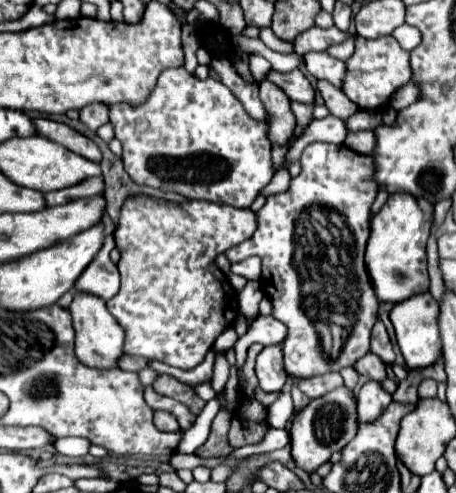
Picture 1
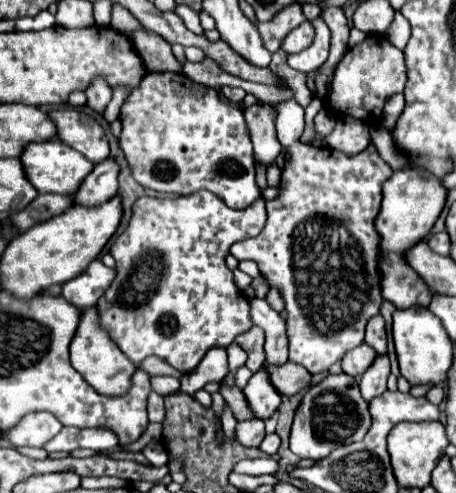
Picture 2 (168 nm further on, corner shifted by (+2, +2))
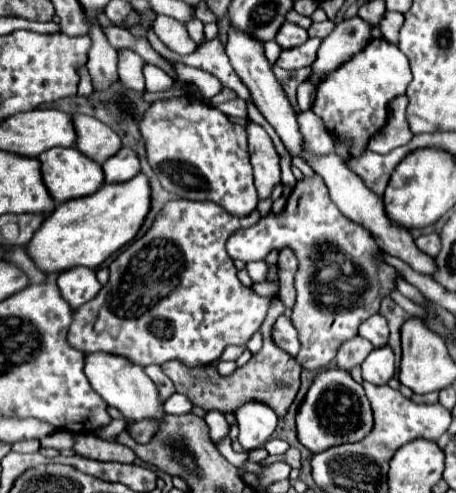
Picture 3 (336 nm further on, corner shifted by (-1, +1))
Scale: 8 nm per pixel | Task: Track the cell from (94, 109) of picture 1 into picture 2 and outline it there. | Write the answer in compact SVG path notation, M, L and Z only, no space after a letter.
M96 78L96 80L92 80L92 84L88 86L86 96L88 96L88 106L90 106L92 110L104 112L104 110L106 110L106 104L108 104L110 98L112 98L112 88L106 84L104 78Z

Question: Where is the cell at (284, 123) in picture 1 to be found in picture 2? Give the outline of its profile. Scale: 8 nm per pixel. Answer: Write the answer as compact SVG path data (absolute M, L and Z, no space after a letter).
M254 104L244 110L246 118L246 128L252 138L252 148L256 162L262 166L274 164L278 154L282 152L280 142L276 140L276 128L274 128L274 112L270 106Z

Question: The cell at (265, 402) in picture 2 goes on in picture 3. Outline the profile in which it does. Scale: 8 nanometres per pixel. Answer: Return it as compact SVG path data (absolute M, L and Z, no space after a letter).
M247 401L237 409L235 417L239 423L239 443L245 451L265 445L277 427L277 413L261 401Z

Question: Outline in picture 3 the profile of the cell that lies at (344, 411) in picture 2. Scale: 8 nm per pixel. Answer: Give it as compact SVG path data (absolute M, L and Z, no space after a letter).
M341 369L319 371L297 413L297 435L301 445L311 453L321 453L343 443L361 441L371 433L371 429L373 413L363 385L353 381L353 377Z

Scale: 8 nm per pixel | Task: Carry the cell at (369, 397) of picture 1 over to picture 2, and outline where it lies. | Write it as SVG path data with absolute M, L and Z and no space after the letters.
M378 356L370 368L362 374L362 380L360 380L360 392L364 396L364 400L372 400L376 396L380 396L384 390L386 390L386 380L390 376L390 362L388 362L388 356Z

